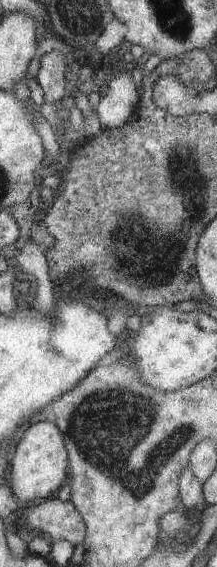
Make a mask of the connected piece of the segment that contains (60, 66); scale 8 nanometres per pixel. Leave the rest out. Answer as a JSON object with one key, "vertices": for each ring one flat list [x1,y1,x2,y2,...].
{"vertices":[[53,50,40,56,40,69,36,79,41,88,46,104,61,103,65,96,65,69,66,65,73,64,66,61,66,55]]}

